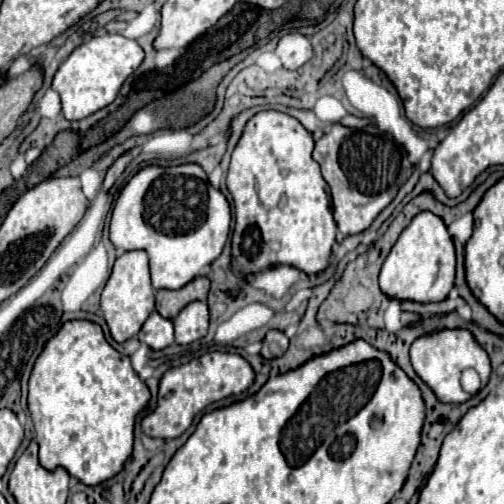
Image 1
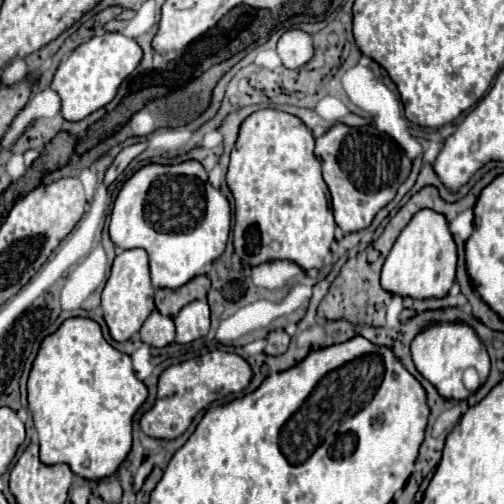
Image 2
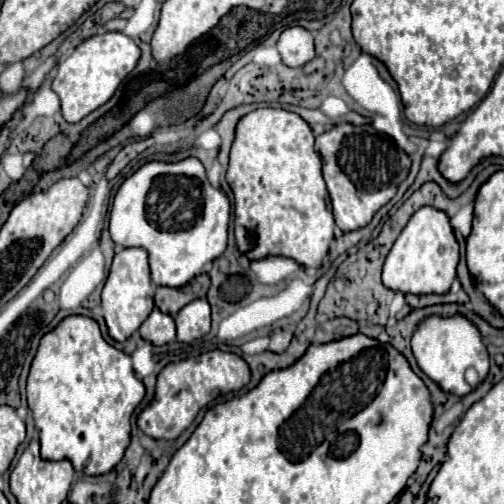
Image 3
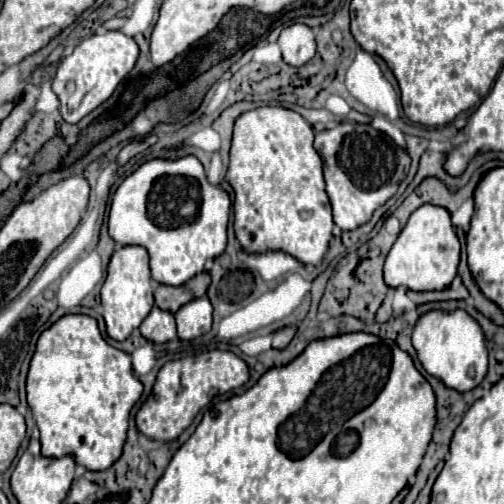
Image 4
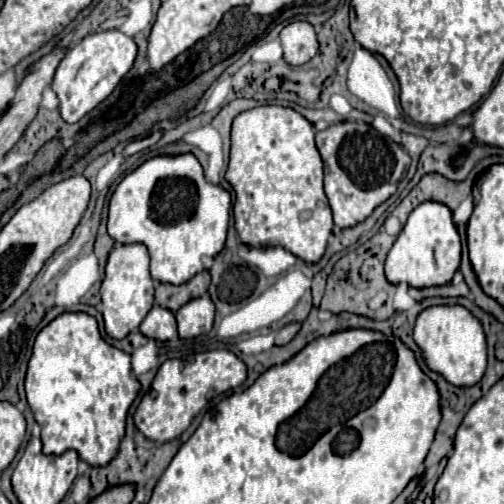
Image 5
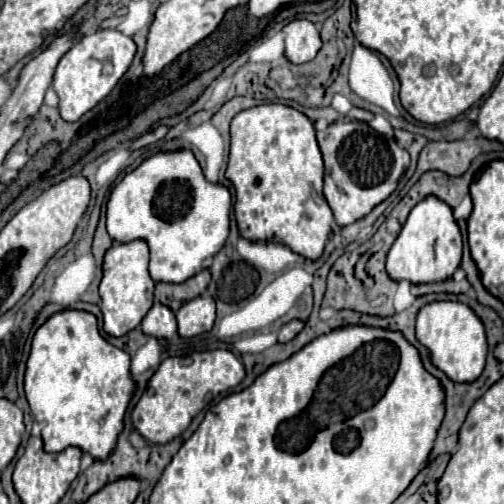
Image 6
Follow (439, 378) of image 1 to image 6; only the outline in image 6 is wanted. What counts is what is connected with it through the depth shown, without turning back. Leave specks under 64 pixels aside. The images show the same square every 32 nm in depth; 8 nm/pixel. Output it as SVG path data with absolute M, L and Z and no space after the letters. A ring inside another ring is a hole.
M440 300L422 306L416 320L416 336L430 350L434 364L454 382L472 382L482 374L488 352L486 332L482 320L470 306L452 300Z

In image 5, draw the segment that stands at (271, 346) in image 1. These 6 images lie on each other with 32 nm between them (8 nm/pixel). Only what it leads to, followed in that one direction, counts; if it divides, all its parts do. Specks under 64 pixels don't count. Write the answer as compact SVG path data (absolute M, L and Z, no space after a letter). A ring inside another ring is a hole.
M290 322L290 324L286 324L284 328L280 328L278 330L278 334L276 334L276 344L288 344L296 334L298 334L298 330L300 330L300 324L298 322Z

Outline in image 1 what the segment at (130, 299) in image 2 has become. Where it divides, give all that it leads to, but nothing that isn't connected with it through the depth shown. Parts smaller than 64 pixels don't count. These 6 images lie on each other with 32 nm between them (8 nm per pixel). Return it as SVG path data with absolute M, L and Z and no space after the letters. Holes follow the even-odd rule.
M130 250L116 258L112 274L102 290L102 302L100 302L104 320L116 342L126 342L128 338L140 332L146 318L155 311L155 294L156 290L150 284L148 256L144 250Z

